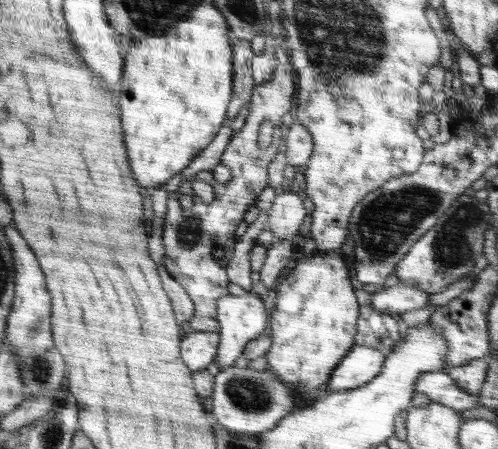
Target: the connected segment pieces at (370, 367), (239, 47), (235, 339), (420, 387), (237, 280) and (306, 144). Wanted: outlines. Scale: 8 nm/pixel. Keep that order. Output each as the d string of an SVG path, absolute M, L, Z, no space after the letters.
M354 345L335 366L328 377L328 383L320 394L332 394L366 385L380 373L386 355L369 346Z
M246 40L232 41L232 94L226 113L225 122L233 120L242 106L251 100L254 88L252 59L255 57L251 42Z
M248 292L242 296L224 295L217 302L217 330L219 343L215 362L220 369L235 364L235 360L242 356L248 342L258 338L267 327L268 314L260 296Z
M424 372L414 384L414 396L422 392L430 401L436 401L456 410L478 407L479 393L468 393L447 372Z
M259 212L257 220L250 223L245 234L237 240L232 259L226 265L229 282L242 286L246 291L250 291L253 286L250 279L250 252L257 244L258 235L267 226L268 216L266 212Z
M298 120L286 128L286 162L290 166L305 166L312 154L314 141L310 132Z

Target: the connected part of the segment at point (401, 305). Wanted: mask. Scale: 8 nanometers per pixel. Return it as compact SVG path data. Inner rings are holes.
M396 283L372 295L370 305L385 314L401 315L408 311L424 309L430 300L430 291L408 283Z

